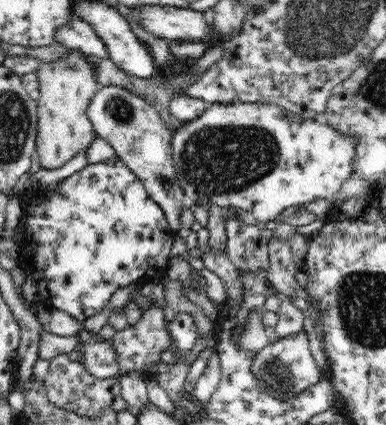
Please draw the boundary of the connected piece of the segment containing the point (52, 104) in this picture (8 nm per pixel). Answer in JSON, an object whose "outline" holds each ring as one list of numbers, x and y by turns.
{"outline":[[71,52,67,58,43,64,38,69,40,95,37,101,38,132,36,152,43,170,57,170,74,155,84,151,96,135,87,108,99,89,92,73,92,64,85,54]]}

